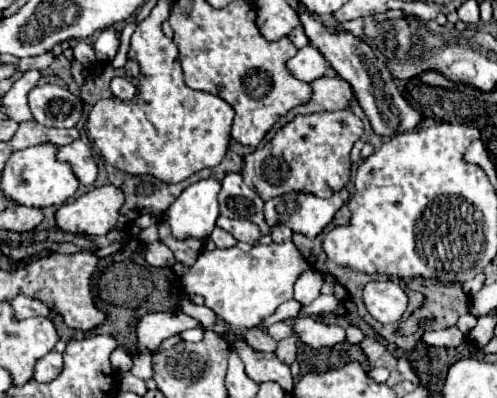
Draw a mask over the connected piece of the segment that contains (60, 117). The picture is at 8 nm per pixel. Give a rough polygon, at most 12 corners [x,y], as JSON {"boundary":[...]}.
{"boundary":[[37,85],[27,99],[47,127],[75,127],[83,101],[59,85]]}

